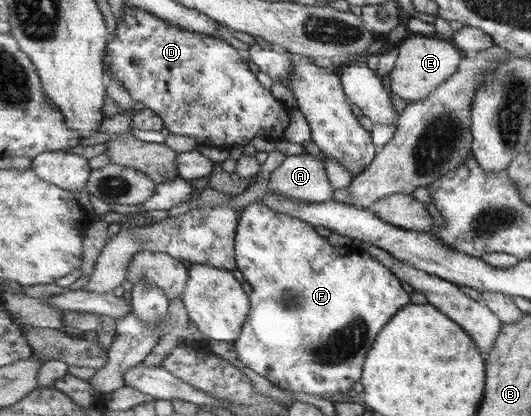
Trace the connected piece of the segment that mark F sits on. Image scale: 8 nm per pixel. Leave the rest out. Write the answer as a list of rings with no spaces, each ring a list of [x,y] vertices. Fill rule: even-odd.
[[[262,201],[249,204],[240,211],[236,231],[236,260],[238,270],[253,290],[250,294],[253,309],[247,322],[243,325],[241,336],[235,343],[238,359],[243,362],[245,367],[288,391],[318,395],[326,400],[349,395],[353,385],[362,380],[366,358],[369,351],[371,351],[371,347],[373,347],[373,343],[375,343],[375,339],[377,339],[377,335],[379,335],[379,331],[393,320],[397,312],[411,304],[411,295],[403,289],[402,279],[397,277],[392,269],[377,261],[375,257],[369,255],[361,247],[355,245],[351,247],[335,246],[333,243],[329,243],[326,237],[321,237],[315,226],[309,222],[291,217],[285,213],[277,213]]]

